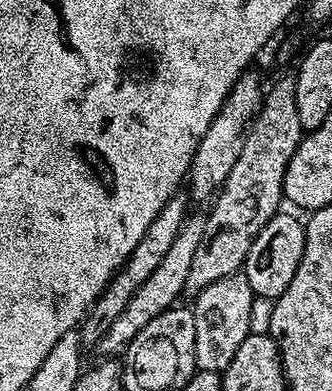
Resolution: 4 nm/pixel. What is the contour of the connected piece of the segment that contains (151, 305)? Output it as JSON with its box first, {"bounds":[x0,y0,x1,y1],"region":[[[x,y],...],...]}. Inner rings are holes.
{"bounds":[96,214,206,357],"region":[[[191,214],[182,224],[181,231],[172,241],[163,261],[155,271],[152,271],[152,275],[145,280],[140,290],[136,291],[136,294],[128,301],[128,306],[124,307],[124,311],[117,316],[112,326],[108,327],[108,331],[101,337],[96,347],[99,352],[103,352],[103,356],[110,357],[125,350],[128,342],[143,330],[156,315],[162,314],[164,310],[171,308],[177,302],[175,300],[185,292],[189,268],[192,267],[193,256],[196,255],[196,249],[200,245],[200,239],[203,238],[205,229],[206,218],[201,214],[199,216]]]}

